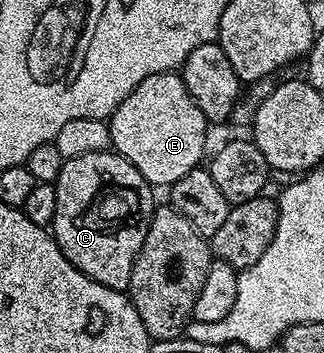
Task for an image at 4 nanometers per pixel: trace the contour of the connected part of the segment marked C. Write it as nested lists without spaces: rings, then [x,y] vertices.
[[[102,150],[66,159],[61,176],[57,176],[53,185],[57,192],[57,212],[49,230],[63,255],[85,276],[97,280],[97,284],[126,291],[151,215],[157,209],[157,201],[151,195],[153,188],[145,176],[120,154]]]

